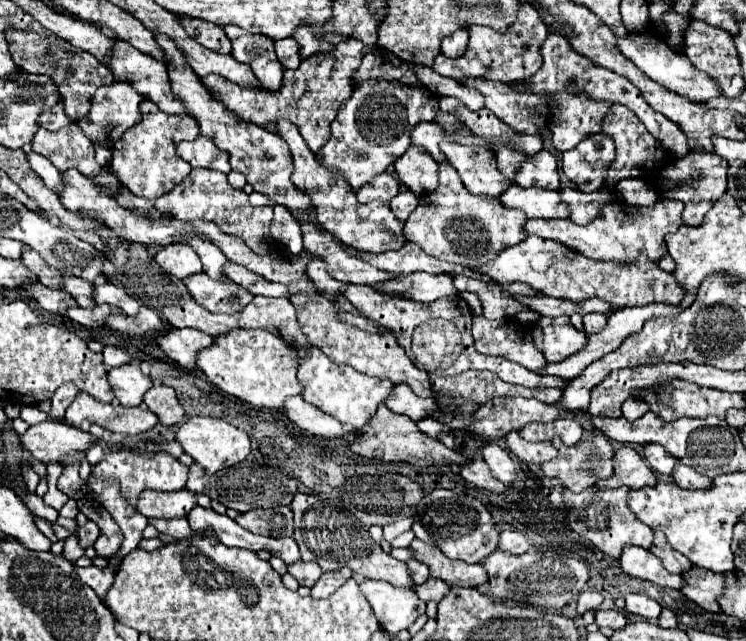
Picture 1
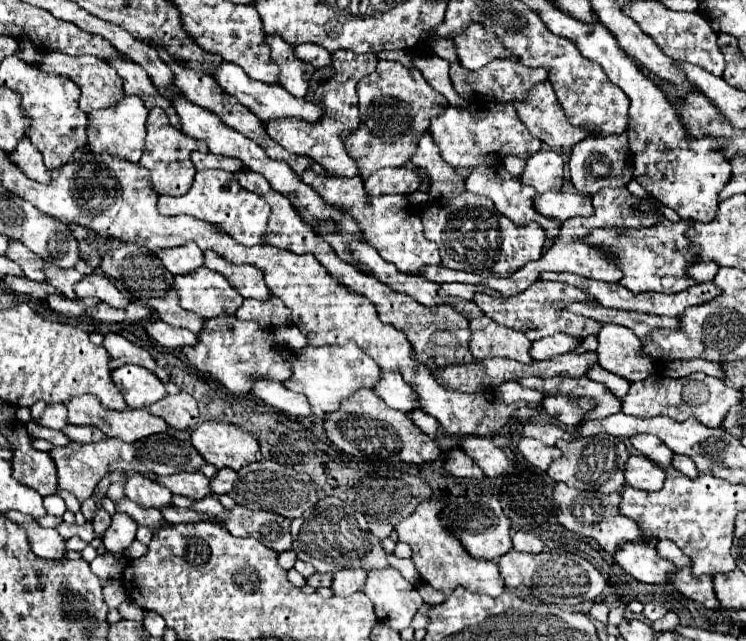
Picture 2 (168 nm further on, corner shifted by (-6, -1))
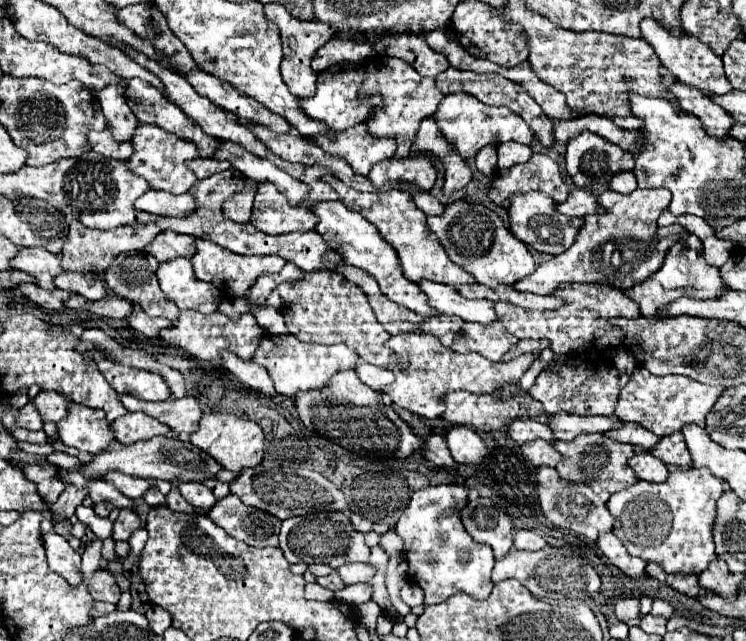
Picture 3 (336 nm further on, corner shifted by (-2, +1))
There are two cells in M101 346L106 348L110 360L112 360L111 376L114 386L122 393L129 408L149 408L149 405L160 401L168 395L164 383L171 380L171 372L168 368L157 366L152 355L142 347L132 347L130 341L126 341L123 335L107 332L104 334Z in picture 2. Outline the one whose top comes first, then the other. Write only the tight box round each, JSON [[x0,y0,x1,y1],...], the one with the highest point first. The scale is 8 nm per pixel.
[[101,332,171,383],[111,364,168,408]]

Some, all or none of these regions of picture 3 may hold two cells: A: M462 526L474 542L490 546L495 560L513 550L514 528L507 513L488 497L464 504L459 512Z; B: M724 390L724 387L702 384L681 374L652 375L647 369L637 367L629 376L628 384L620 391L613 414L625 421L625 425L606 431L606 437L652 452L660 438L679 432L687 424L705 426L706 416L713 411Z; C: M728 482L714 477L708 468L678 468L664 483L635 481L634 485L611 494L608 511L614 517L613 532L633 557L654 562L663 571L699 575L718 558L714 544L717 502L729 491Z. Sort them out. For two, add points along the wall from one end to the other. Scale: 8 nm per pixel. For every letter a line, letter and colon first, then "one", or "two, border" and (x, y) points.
A: one
B: two, border (625, 422), (638, 422), (659, 438)
C: one

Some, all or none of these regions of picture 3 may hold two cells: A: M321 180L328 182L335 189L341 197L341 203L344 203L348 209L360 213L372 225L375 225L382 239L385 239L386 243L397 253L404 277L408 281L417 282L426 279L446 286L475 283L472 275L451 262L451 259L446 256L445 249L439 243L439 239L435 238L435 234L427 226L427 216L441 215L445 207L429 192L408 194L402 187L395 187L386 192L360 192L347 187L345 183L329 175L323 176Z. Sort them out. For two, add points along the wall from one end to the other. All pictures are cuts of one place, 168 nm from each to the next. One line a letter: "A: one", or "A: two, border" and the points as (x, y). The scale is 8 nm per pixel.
A: two, border (411, 194), (413, 203), (426, 216)

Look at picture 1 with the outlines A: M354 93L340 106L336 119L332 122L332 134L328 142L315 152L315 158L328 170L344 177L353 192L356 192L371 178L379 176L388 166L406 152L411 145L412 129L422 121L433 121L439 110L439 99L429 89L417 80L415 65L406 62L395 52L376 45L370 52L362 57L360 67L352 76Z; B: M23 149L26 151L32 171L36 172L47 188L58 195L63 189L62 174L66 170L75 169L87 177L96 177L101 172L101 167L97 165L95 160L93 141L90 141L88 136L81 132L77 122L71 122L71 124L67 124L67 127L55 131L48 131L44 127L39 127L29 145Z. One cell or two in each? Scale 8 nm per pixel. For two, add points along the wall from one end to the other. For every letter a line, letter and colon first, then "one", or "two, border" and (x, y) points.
A: two, border (353, 85), (373, 78), (388, 81), (395, 79), (401, 83), (425, 88)
B: two, border (28, 146), (37, 153), (47, 157), (63, 172)

